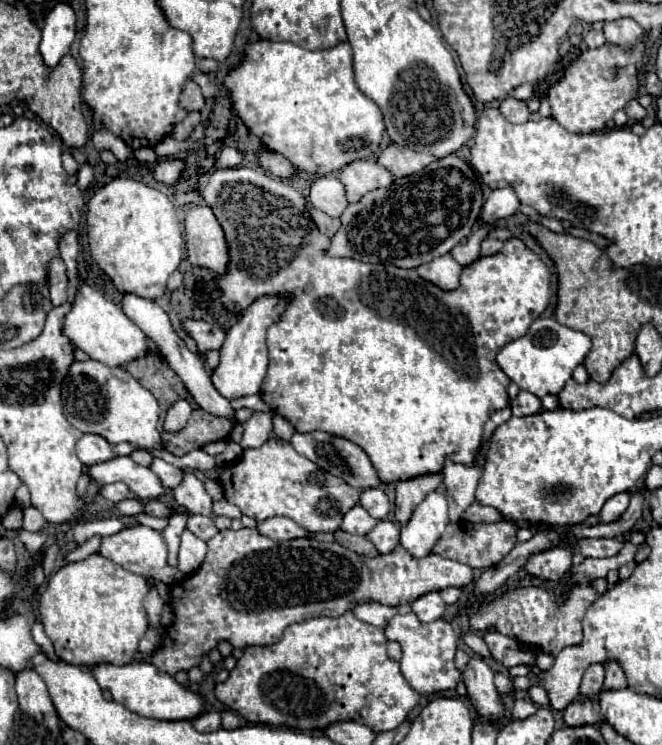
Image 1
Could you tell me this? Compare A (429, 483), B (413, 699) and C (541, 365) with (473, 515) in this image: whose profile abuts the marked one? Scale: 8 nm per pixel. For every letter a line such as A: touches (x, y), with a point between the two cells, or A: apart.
A: apart
B: apart
C: apart

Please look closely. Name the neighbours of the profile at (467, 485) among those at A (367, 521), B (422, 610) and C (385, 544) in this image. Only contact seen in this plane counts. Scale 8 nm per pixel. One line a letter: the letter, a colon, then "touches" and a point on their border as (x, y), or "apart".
A: apart
B: apart
C: apart

